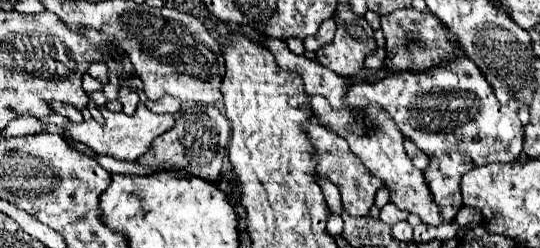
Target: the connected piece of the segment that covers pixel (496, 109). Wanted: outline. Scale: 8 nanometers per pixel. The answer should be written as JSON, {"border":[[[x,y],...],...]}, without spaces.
{"border":[[[468,57],[448,61],[448,65],[432,69],[432,73],[416,73],[416,77],[406,73],[404,77],[388,75],[378,83],[354,83],[346,89],[344,105],[338,111],[324,97],[310,97],[310,107],[318,115],[316,121],[320,125],[328,129],[350,129],[356,135],[364,135],[364,125],[368,125],[364,109],[370,103],[388,111],[402,135],[432,159],[424,175],[434,203],[440,209],[442,223],[452,223],[462,207],[460,181],[464,173],[488,163],[512,163],[522,153],[524,131],[518,119],[518,103],[512,99],[506,105],[498,105],[486,77]]]}

